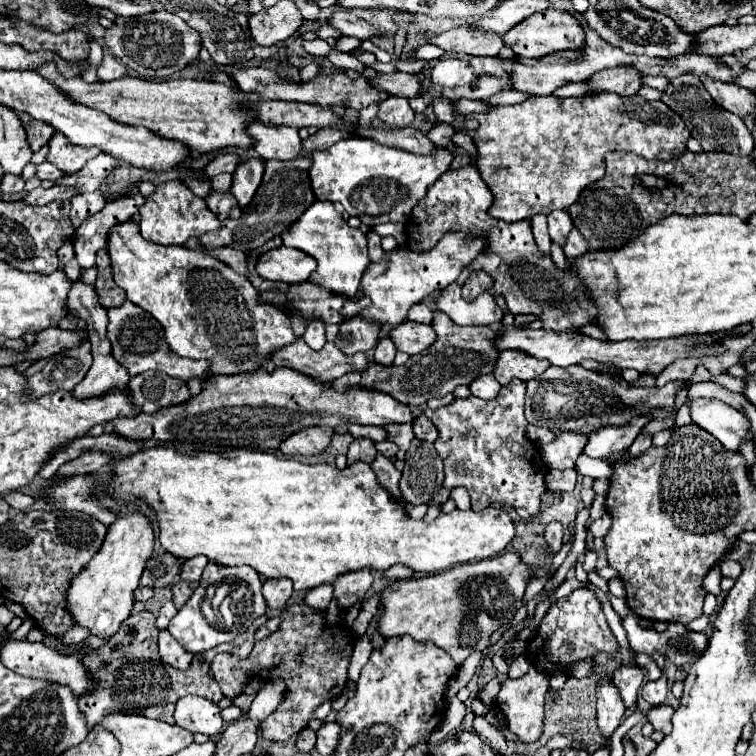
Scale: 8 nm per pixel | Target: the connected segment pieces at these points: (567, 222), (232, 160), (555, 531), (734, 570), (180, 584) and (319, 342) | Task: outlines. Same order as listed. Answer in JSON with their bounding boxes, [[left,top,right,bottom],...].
[[547,210,573,246],[203,152,239,178],[544,522,563,554],[719,560,741,580],[171,580,197,608],[301,322,325,350]]

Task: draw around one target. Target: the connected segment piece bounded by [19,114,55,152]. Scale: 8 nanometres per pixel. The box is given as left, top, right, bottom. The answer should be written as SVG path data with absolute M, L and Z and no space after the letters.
M19 114L19 118L23 122L23 128L27 132L27 140L29 140L29 146L33 152L41 150L49 142L49 138L55 134L55 130L49 124L39 122L39 120L31 120L29 114Z

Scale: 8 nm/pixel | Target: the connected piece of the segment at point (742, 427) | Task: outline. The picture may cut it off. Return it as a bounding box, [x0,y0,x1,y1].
[689,398,749,450]

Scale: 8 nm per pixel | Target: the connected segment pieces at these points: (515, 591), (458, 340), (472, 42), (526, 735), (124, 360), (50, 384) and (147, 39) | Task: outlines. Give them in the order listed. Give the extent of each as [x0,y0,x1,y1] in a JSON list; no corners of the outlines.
[[379,552,533,664],[335,312,501,408],[429,28,503,56],[495,666,548,744],[107,300,213,382],[25,340,91,398],[105,10,201,80]]

